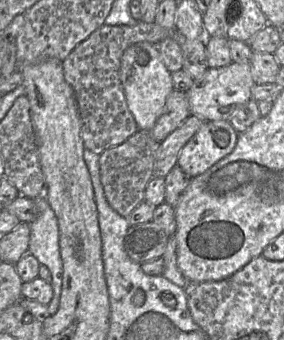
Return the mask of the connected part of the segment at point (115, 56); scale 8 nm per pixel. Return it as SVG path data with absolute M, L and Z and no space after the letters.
M139 21L134 26L102 25L83 42L79 43L63 61L63 73L67 83L74 91L81 118L81 136L84 147L97 155L124 143L139 129L131 114L119 72L124 51L139 42L158 45L159 42L173 38L181 47L183 68L192 78L202 76L208 69L205 38L189 40L175 29L167 29L154 23Z

